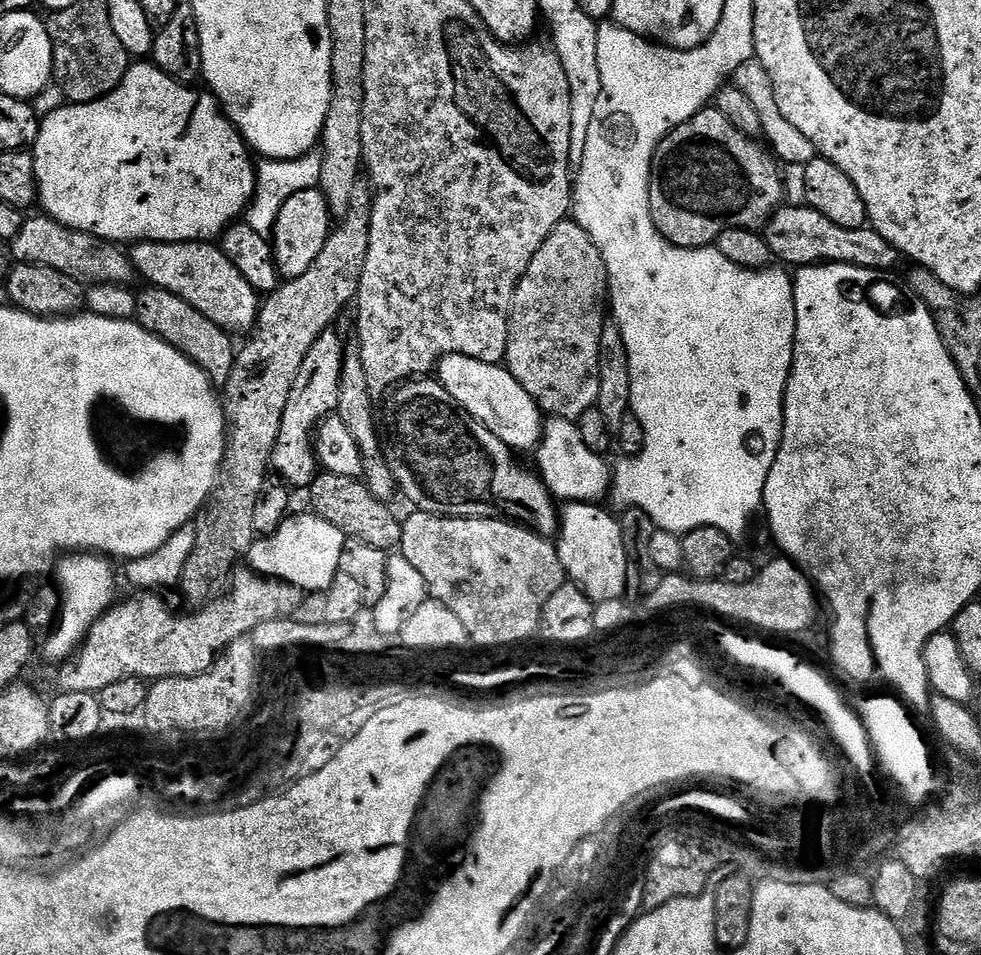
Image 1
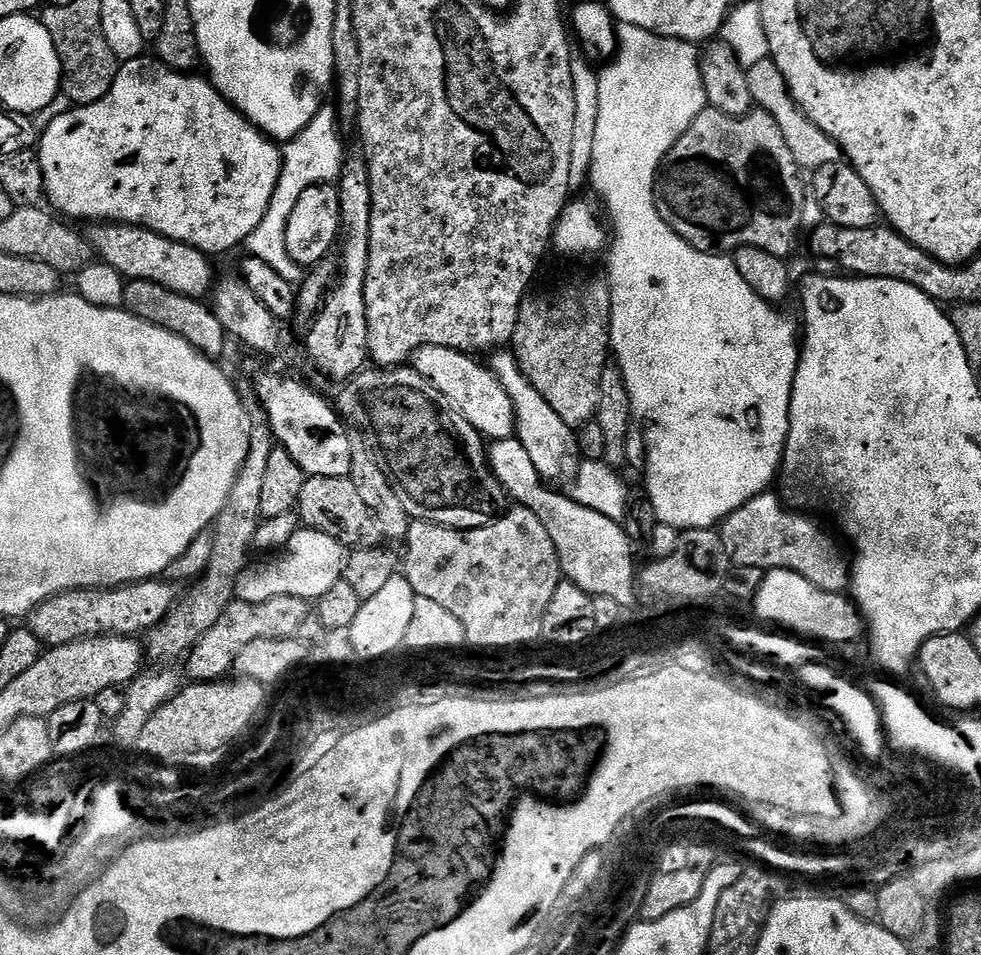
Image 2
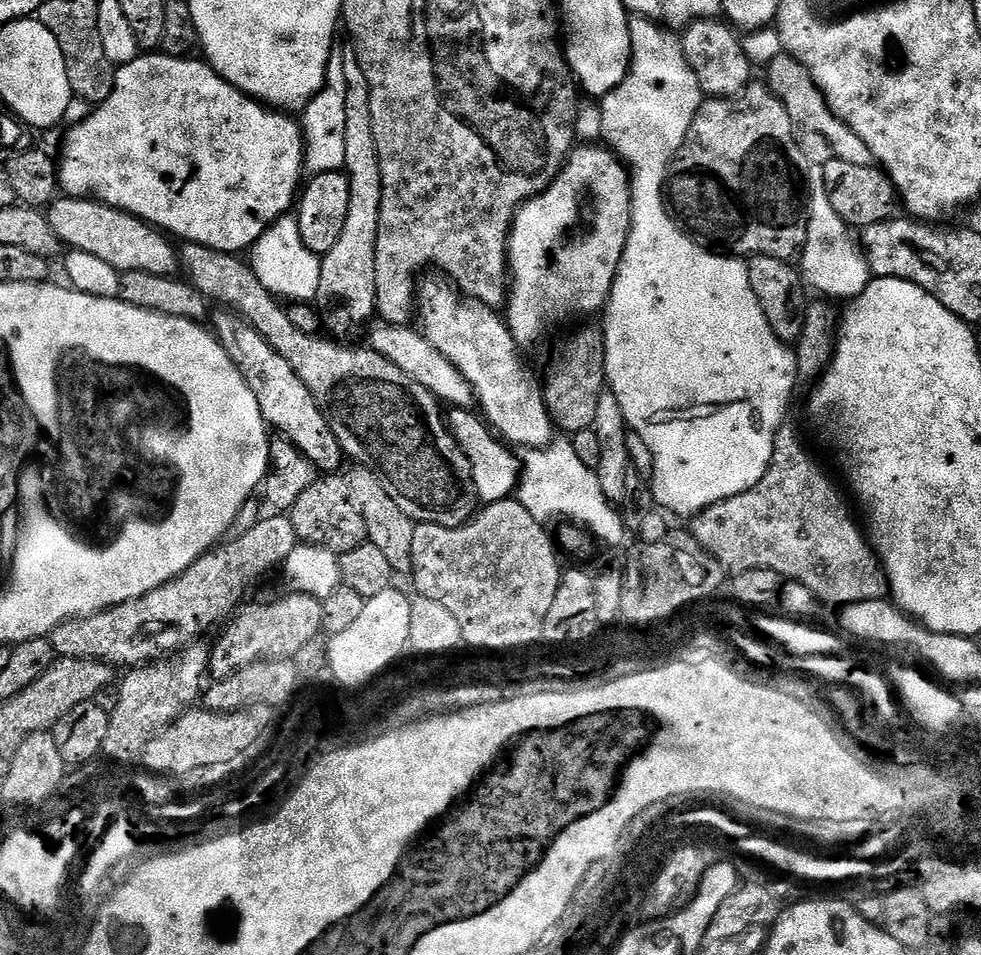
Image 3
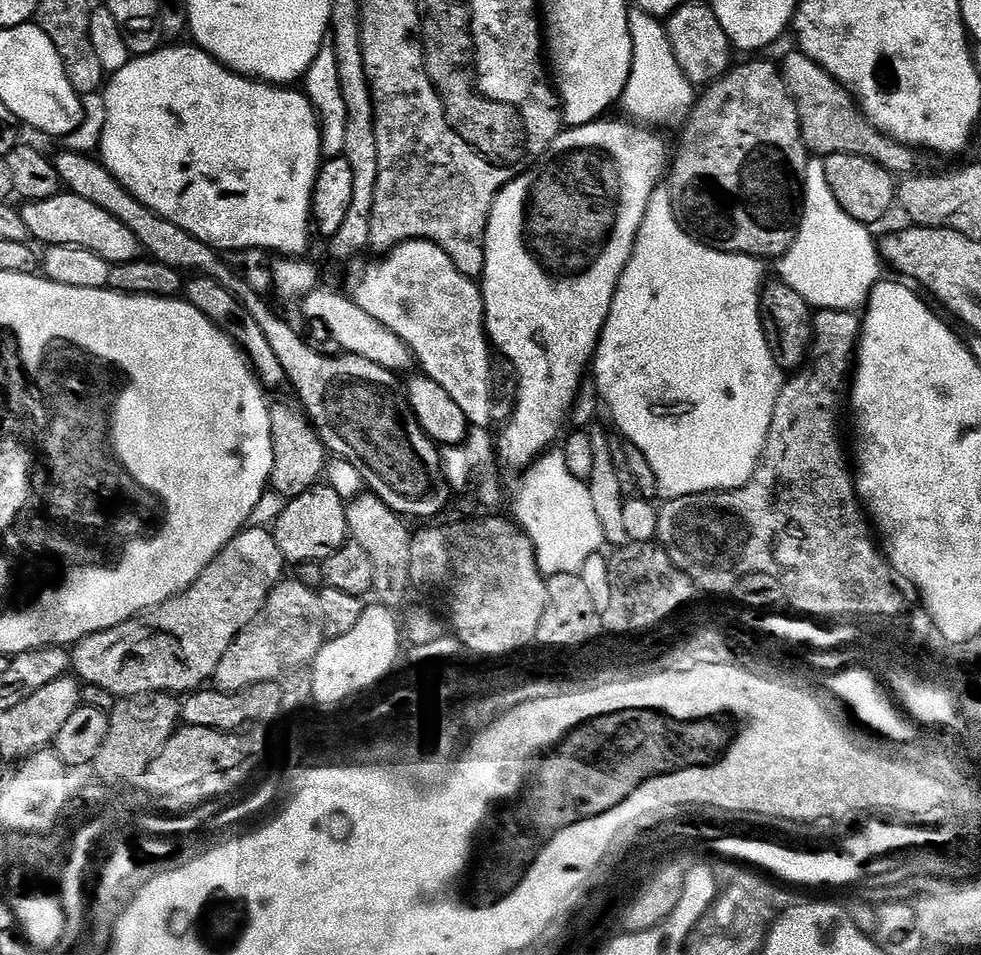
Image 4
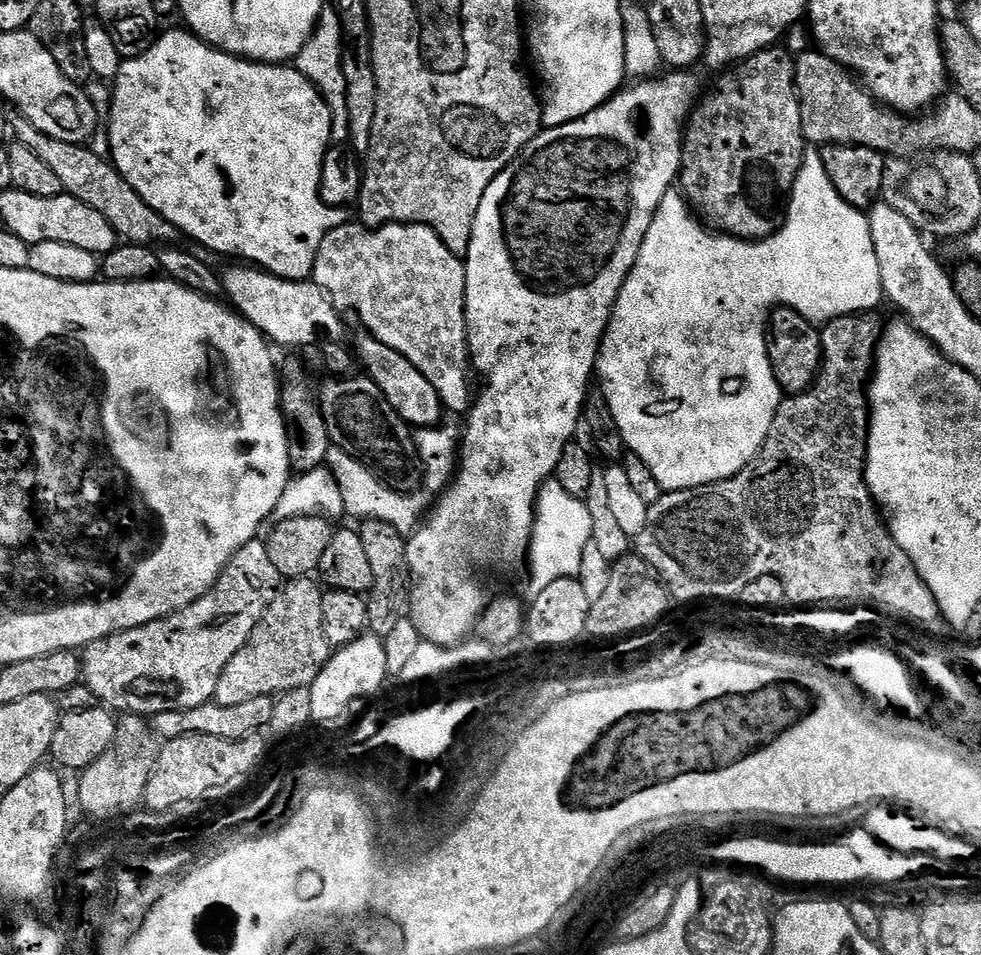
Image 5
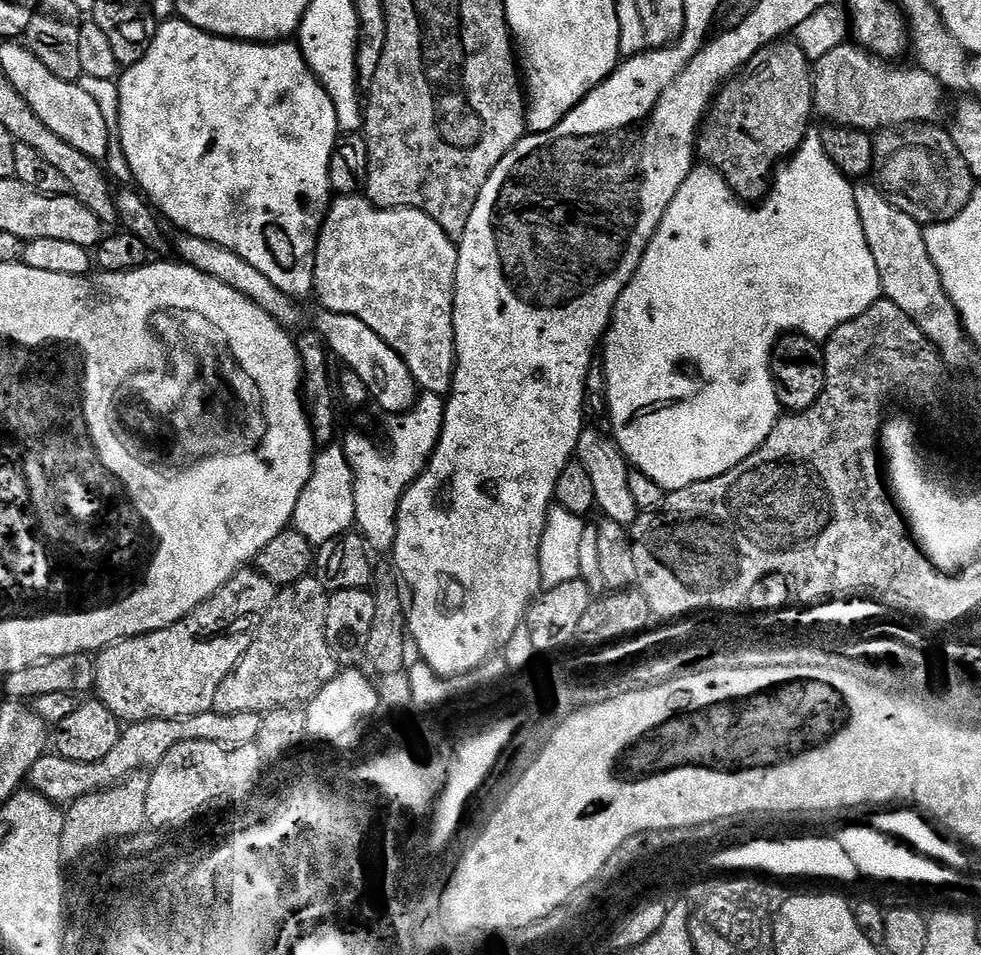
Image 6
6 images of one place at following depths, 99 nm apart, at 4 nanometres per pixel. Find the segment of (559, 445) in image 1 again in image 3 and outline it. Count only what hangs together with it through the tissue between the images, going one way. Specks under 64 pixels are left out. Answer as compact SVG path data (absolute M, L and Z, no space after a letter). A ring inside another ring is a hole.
M447 279L419 281L418 291L414 296L414 304L418 309L419 327L422 335L442 354L442 358L450 361L456 369L466 378L466 382L472 388L472 395L475 403L480 404L479 411L483 419L509 445L517 446L520 450L541 449L547 447L554 437L554 425L552 416L548 412L548 407L544 401L544 393L541 385L524 369L524 364L520 361L518 345L507 323L503 319L496 317L497 313L493 309L487 308L485 304L480 304L476 300L465 298Z

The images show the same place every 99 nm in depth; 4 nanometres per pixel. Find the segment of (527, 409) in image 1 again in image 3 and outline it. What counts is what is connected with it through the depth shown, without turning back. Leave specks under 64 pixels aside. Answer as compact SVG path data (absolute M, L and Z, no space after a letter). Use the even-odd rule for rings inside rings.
M383 322L377 323L377 325L372 332L372 340L370 340L370 347L373 350L385 356L390 362L394 362L394 366L398 366L398 370L402 370L402 374L406 374L410 378L414 378L414 382L426 386L426 390L434 393L437 400L445 405L467 409L473 407L472 388L466 382L466 378L462 378L459 370L446 358L442 358L442 354L438 354L438 350L434 350L434 346L430 346L427 338L415 327L412 329L412 326Z

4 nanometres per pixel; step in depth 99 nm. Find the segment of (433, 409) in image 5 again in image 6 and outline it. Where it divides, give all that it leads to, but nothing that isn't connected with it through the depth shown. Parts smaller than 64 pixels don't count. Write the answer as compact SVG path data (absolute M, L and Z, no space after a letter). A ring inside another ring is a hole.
M320 310L316 316L315 331L320 333L324 339L324 345L328 347L329 353L341 361L343 367L354 370L358 378L366 386L369 397L387 414L397 414L410 411L416 404L418 397L418 385L410 374L410 366L397 352L391 348L366 322L362 322L353 316L343 316L337 312Z

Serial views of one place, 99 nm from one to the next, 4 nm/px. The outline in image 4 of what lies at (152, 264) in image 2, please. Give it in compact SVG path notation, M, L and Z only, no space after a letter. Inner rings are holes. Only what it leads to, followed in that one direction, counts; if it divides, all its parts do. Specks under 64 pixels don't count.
M61 194L45 200L29 200L23 207L19 209L19 214L26 224L28 235L33 241L41 240L41 245L78 246L82 250L98 254L98 258L111 265L141 259L142 245L134 230L130 230L130 226L125 226L123 222L118 222L114 214L106 214L102 206L86 202L86 198Z

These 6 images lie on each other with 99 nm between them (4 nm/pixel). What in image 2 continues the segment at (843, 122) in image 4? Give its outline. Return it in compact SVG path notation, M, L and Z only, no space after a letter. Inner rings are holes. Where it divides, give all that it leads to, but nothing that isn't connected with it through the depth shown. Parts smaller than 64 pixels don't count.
M772 59L754 62L754 66L750 66L747 70L753 105L759 111L770 114L774 122L778 122L782 135L786 138L786 146L790 146L790 154L794 154L802 170L815 170L830 162L841 162L840 147L822 130L818 130L814 121L794 102L794 98L788 93L786 78L782 78L782 70L778 70Z

